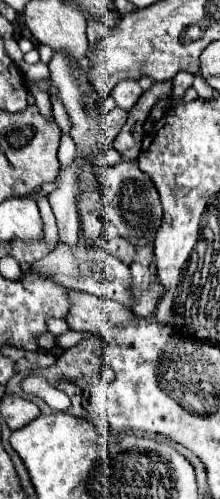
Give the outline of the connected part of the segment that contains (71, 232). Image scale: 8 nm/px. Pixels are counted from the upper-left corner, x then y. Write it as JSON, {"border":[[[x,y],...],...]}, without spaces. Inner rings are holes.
{"border":[[[73,164],[61,174],[59,182],[59,188],[49,194],[49,204],[57,218],[61,242],[75,248],[79,246],[79,216],[77,204],[73,204],[73,196],[77,196],[77,184],[73,184]]]}

